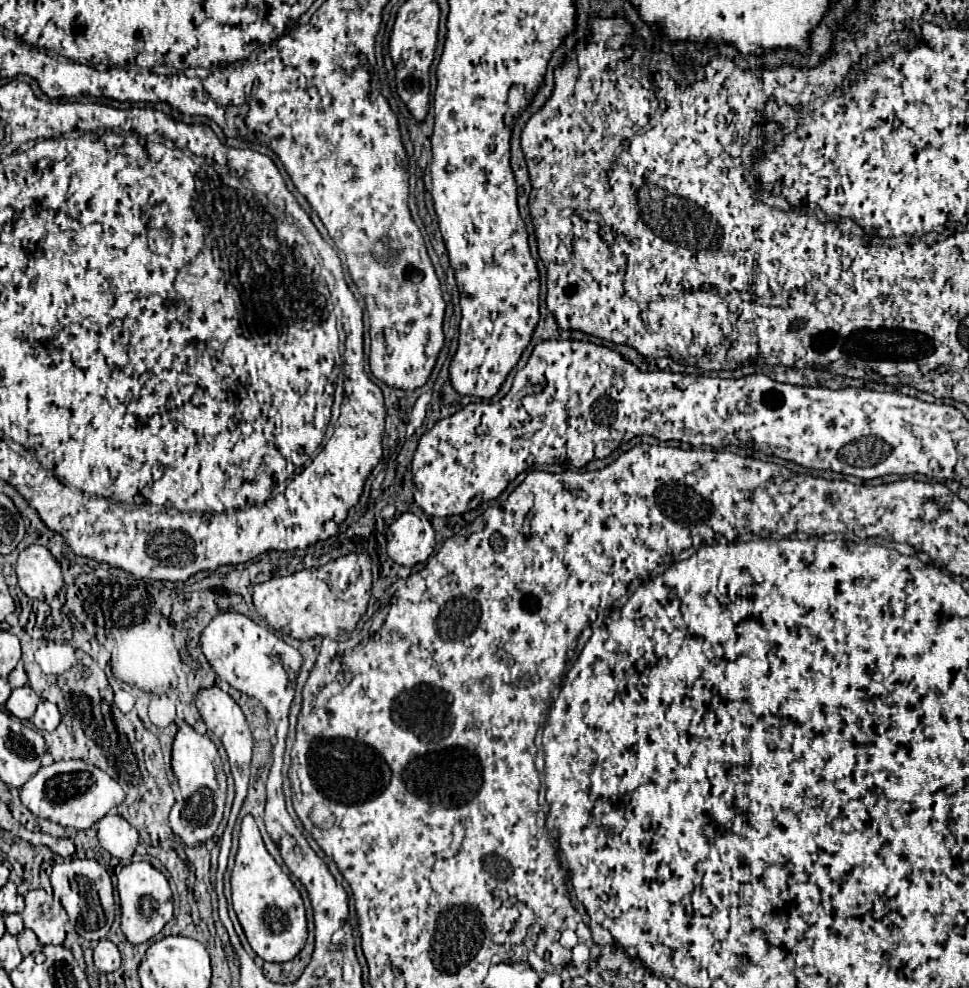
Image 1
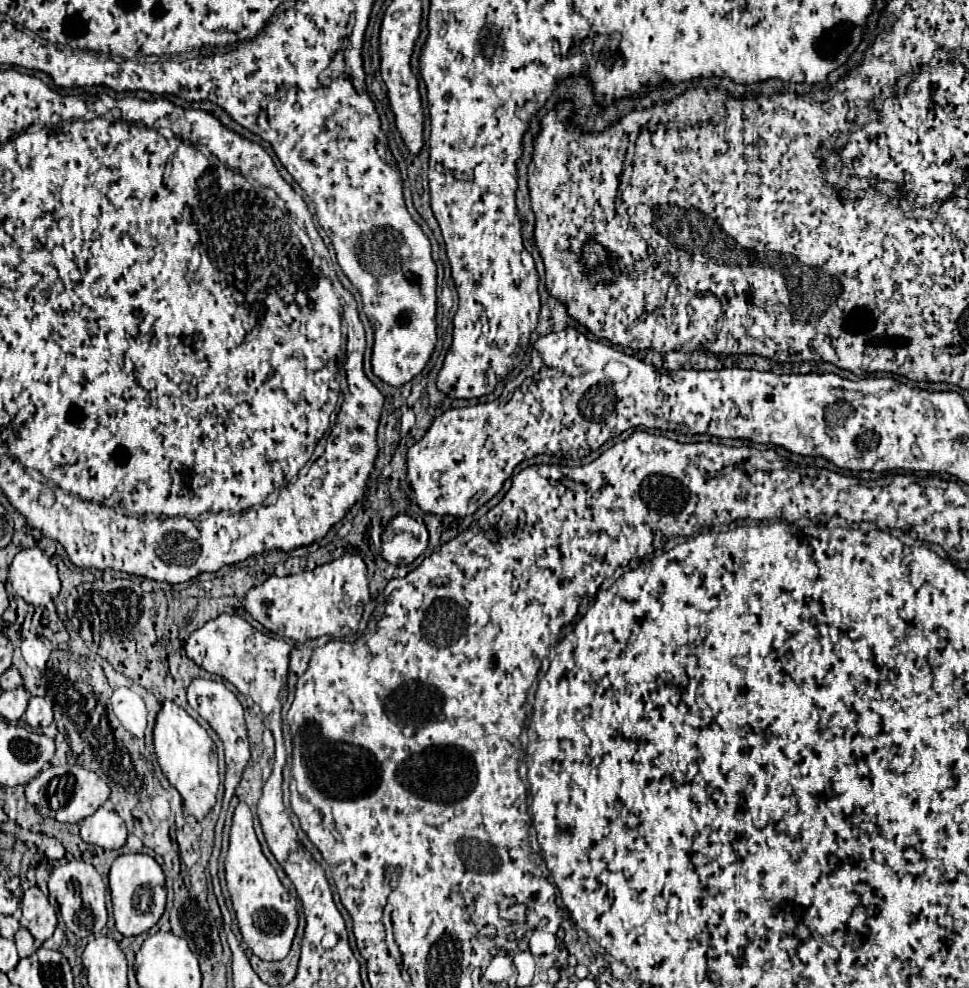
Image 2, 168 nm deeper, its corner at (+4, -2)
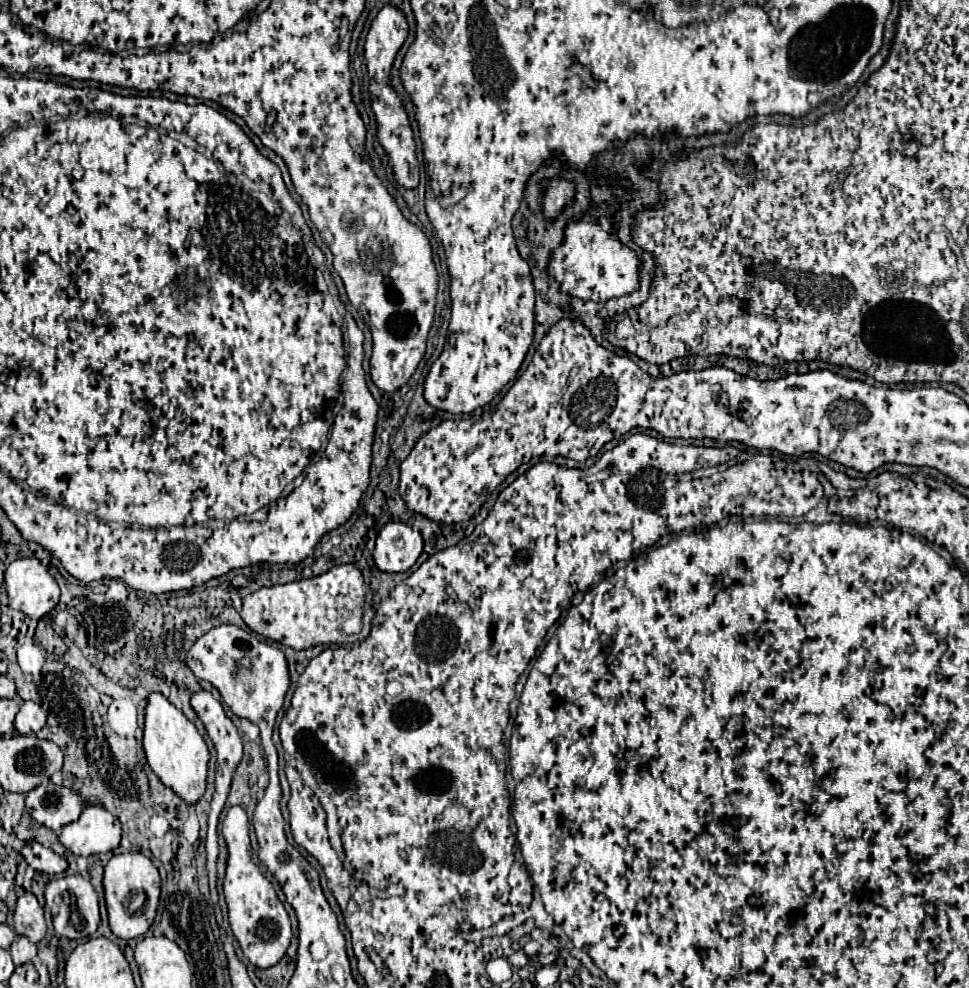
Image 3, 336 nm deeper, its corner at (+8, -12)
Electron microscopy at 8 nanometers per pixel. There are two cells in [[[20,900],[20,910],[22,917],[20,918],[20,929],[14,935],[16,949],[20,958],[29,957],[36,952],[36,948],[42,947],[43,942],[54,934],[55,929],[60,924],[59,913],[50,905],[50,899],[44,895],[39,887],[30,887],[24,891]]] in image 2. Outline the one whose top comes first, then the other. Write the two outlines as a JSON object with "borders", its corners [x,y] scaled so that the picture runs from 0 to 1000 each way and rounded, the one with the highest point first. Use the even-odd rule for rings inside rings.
{"borders":[[[[38,897],[27,900],[23,908],[21,921],[24,927],[21,929],[21,937],[34,946],[37,960],[43,959],[44,953],[56,945],[57,940],[62,935],[61,924],[52,916],[52,910]]],[[[21,937],[21,940],[15,944],[14,952],[21,970],[30,969],[30,967],[37,964],[34,946],[23,937]]]]}

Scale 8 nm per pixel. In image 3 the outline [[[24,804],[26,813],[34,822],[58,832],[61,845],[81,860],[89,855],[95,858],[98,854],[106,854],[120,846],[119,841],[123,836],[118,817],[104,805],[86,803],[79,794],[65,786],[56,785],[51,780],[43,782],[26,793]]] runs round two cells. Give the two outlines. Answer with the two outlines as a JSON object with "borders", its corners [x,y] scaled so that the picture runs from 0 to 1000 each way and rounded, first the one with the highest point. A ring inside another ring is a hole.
{"borders":[[[[50,789],[50,791],[44,791],[36,799],[29,801],[25,814],[27,823],[34,828],[35,832],[61,842],[65,835],[75,832],[84,825],[89,812],[77,801],[73,801],[67,796],[58,795]]],[[[89,813],[84,825],[60,842],[63,855],[84,870],[122,859],[126,847],[122,827],[104,814]]]]}

